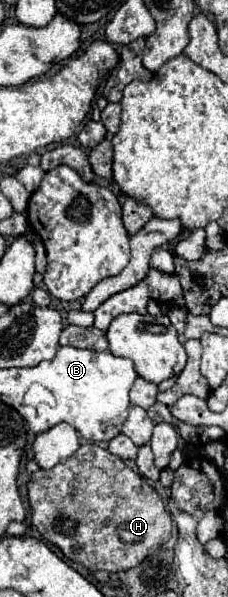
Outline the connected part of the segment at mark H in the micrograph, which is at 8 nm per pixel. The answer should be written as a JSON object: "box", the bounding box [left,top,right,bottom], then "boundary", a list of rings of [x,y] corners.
{"box":[28,444,172,572],"boundary":[[[82,444],[68,462],[50,470],[38,470],[28,480],[28,502],[32,524],[40,536],[58,546],[62,554],[74,562],[82,562],[88,570],[124,572],[138,566],[144,558],[156,554],[172,534],[172,518],[160,494],[146,484],[142,476],[132,472],[118,456],[96,444]]]}

